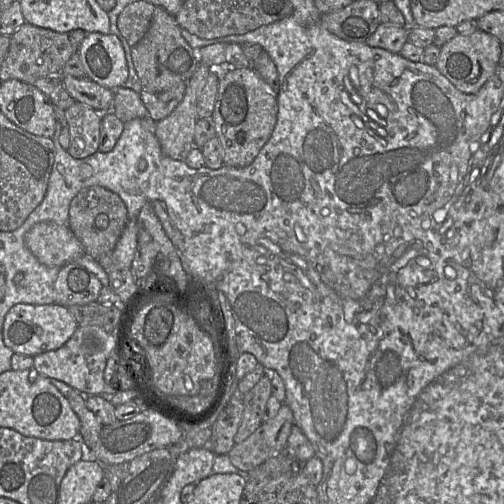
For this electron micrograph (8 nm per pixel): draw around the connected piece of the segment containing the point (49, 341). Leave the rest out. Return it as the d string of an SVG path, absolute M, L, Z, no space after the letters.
M18 303L12 306L5 315L2 327L3 342L14 353L34 357L63 346L74 334L78 326L78 322L68 307L57 303Z

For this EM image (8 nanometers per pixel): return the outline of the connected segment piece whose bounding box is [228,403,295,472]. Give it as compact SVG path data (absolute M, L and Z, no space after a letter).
M282 403L274 418L263 422L246 440L233 446L228 453L231 463L245 472L255 469L286 448L294 424L292 410Z

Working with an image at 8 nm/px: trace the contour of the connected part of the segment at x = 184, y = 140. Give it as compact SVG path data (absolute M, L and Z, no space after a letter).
M200 64L191 78L181 102L164 119L156 122L155 135L164 155L184 161L194 147L198 96L206 83L211 69Z

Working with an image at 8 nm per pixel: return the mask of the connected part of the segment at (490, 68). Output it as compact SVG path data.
M476 29L470 34L457 33L441 46L435 66L461 92L476 93L495 71L501 53L502 44L494 36Z

